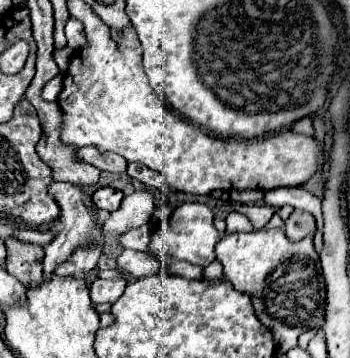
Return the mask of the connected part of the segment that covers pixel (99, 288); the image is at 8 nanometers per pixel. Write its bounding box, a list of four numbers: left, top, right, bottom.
[90,278,126,304]

